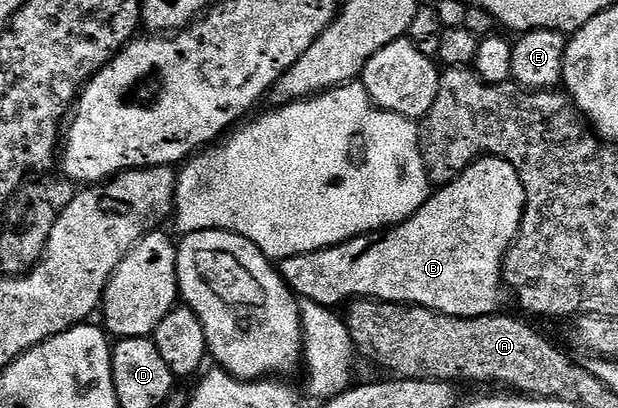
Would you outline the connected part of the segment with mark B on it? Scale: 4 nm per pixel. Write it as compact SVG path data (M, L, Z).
M484 156L469 164L462 175L455 178L450 184L441 185L428 199L424 206L412 218L408 218L403 224L395 224L392 228L383 228L381 232L369 232L366 236L357 236L337 244L331 248L325 248L319 252L309 252L293 256L281 261L280 271L286 279L286 285L294 291L294 295L302 300L311 300L317 304L323 304L325 308L337 309L338 304L345 305L351 300L383 300L393 304L418 304L421 308L427 308L440 314L448 314L456 318L480 318L481 316L493 316L501 313L502 292L504 293L504 281L502 278L502 264L506 260L506 252L514 245L514 239L518 237L518 231L524 218L526 209L526 191L524 182L520 182L520 174L516 174L516 166L499 156Z

